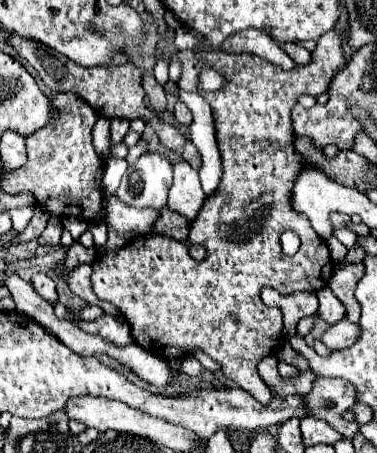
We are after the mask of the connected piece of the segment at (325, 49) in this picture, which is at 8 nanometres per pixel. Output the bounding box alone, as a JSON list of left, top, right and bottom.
[93,29,345,405]

